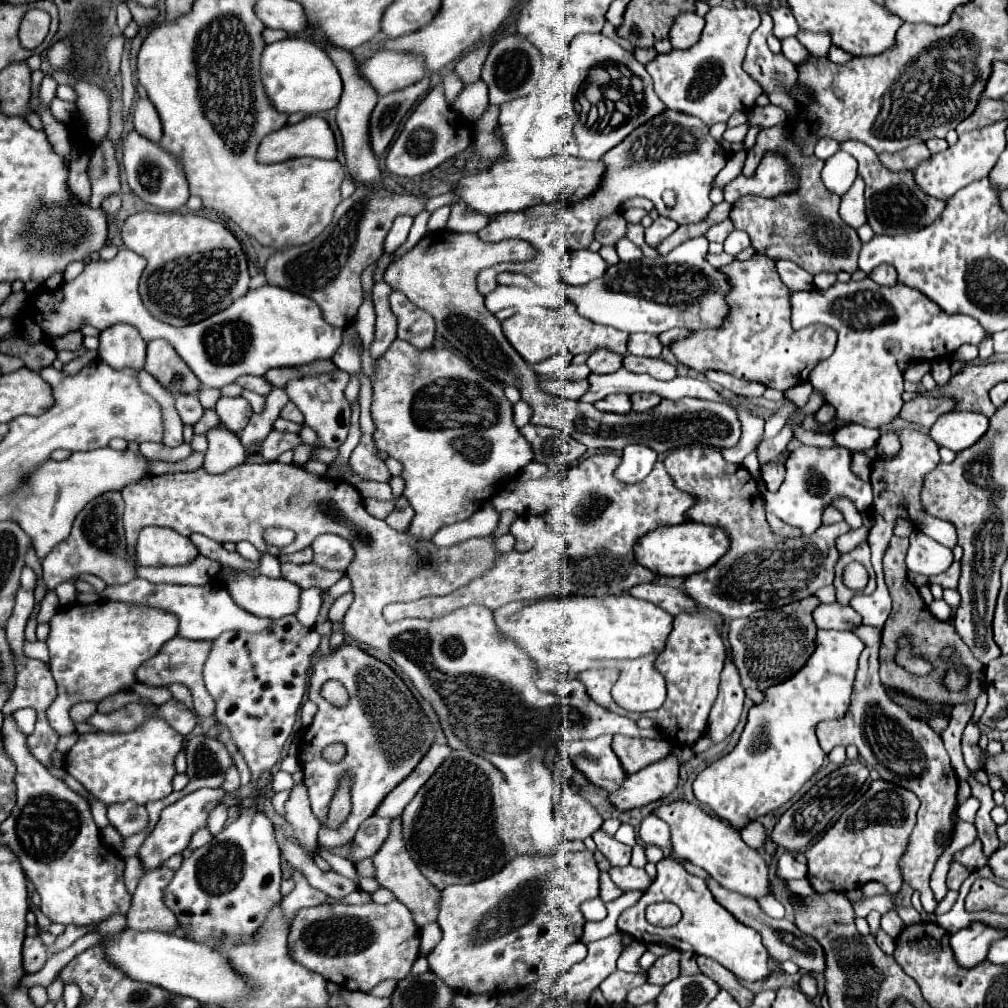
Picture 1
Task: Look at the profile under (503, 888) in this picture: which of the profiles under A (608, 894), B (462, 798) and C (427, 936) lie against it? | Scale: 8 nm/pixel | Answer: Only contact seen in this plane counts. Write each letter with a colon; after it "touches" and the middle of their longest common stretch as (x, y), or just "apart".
A: touches (599, 884)
B: touches (482, 879)
C: touches (439, 940)

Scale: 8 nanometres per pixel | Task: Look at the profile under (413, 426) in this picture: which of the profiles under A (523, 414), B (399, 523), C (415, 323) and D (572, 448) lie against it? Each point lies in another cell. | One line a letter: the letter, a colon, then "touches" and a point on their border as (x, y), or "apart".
A: touches (513, 420)
B: touches (413, 511)
C: touches (413, 344)
D: touches (529, 443)

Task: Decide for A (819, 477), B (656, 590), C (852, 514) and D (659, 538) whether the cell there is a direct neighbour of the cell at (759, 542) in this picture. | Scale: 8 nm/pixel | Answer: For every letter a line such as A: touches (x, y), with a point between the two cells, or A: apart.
A: touches (812, 533)
B: touches (689, 597)
C: touches (847, 523)
D: touches (722, 555)

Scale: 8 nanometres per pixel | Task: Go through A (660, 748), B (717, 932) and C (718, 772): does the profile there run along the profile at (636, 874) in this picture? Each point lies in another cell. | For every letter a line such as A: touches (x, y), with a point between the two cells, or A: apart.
A: apart
B: touches (649, 886)
C: apart

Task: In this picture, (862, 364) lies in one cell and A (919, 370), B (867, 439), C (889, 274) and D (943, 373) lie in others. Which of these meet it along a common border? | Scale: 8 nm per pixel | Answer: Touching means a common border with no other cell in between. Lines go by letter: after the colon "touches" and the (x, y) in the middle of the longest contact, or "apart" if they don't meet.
A: touches (919, 359)
B: touches (860, 424)
C: touches (880, 283)
D: touches (940, 357)

